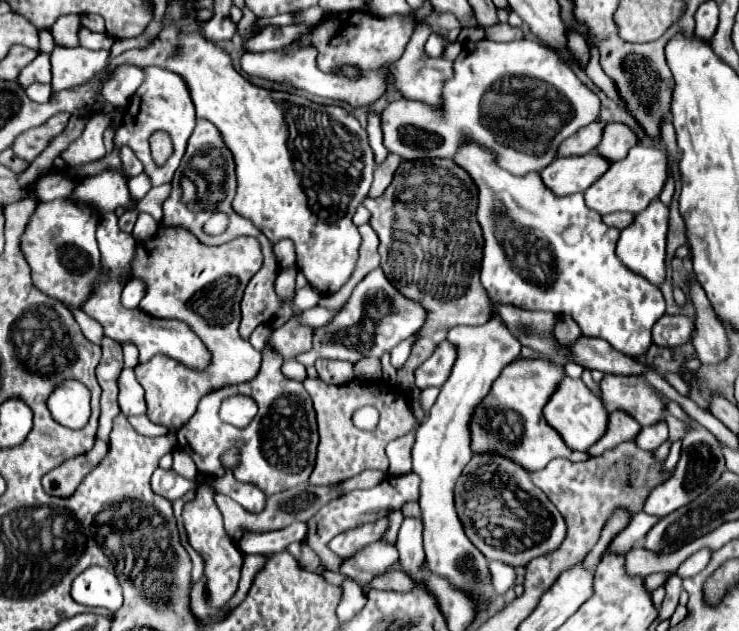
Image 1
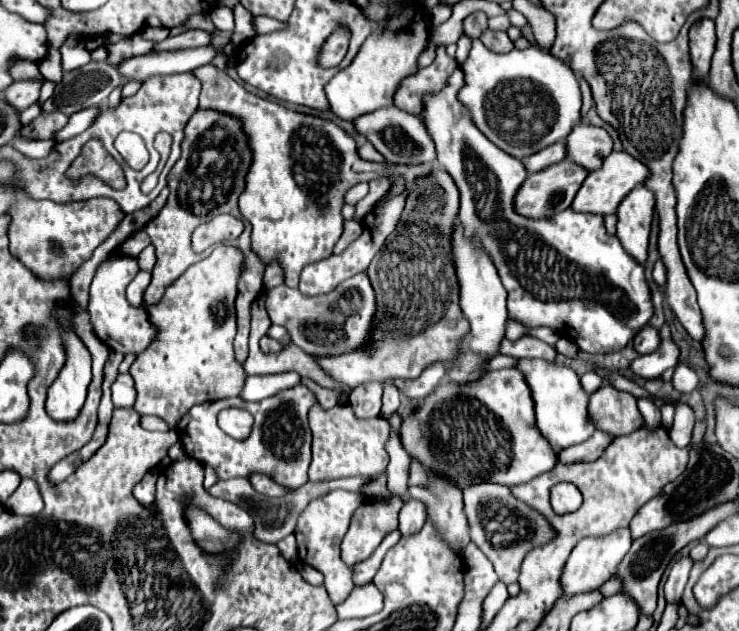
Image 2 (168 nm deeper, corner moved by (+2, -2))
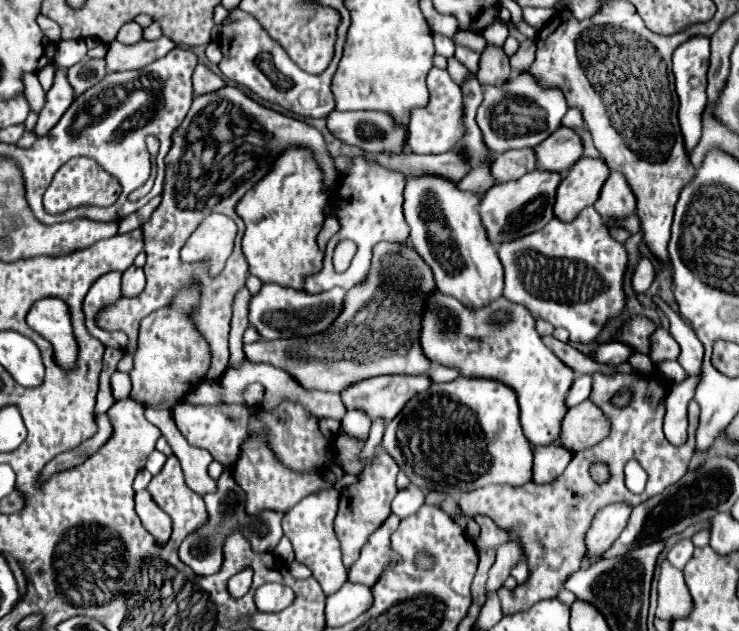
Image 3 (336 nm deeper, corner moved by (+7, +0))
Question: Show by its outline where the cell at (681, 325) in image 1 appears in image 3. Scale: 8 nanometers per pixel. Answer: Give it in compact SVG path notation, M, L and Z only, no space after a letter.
M608 342L598 346L598 350L594 352L594 360L602 364L624 364L632 354L636 354L632 346L626 346L624 342Z

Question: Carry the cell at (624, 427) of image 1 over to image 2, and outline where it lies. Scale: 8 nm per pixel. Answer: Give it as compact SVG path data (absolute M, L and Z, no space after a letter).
M593 432L589 440L559 450L559 452L557 452L557 462L559 462L559 464L591 462L591 460L599 458L599 454L605 450L605 446L607 446L611 440L613 440L613 438L607 438L607 434Z

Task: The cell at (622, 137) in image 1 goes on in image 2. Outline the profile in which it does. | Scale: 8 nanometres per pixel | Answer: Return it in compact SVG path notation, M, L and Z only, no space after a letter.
M575 124L569 136L565 138L565 158L593 172L601 166L603 158L611 152L611 136L597 126Z

